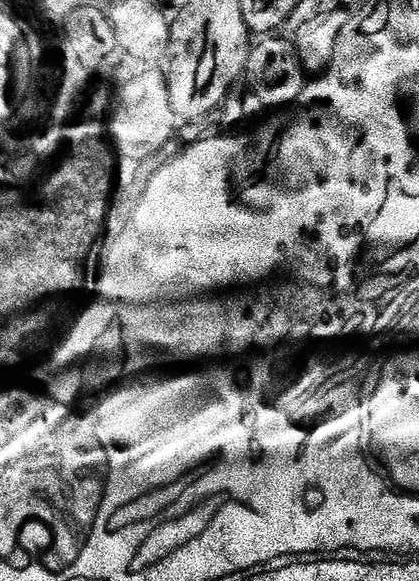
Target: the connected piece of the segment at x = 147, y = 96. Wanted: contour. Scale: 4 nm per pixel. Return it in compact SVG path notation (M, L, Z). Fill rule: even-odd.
M155 66L129 79L119 94L119 104L111 122L111 136L113 130L113 144L116 153L125 159L143 160L144 157L154 155L165 149L168 142L174 139L179 119L171 107L169 83L166 73L155 69Z

